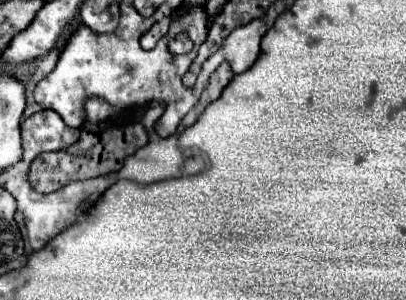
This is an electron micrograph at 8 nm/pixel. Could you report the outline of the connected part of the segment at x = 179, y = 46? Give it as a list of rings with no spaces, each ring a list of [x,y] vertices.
[[[181,35],[179,39],[169,41],[169,49],[173,53],[189,53],[193,49],[193,43],[189,43],[189,39],[185,39],[185,35]]]

